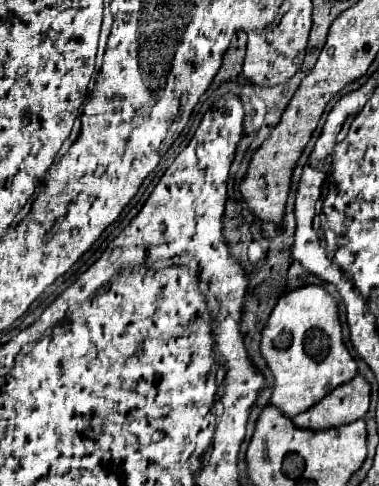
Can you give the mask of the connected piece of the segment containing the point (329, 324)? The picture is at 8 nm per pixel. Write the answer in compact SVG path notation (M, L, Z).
M318 285L294 289L278 299L262 329L260 353L274 377L270 405L290 419L356 375L356 361L342 341L336 301Z

